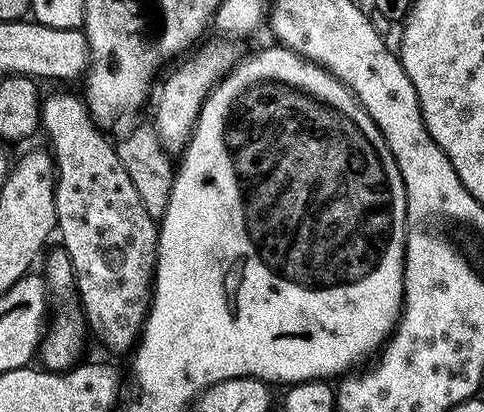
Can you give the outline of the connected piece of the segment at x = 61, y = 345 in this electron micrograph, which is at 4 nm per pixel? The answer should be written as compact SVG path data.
M62 246L53 248L46 253L47 261L45 256L42 261L43 269L41 269L47 282L50 299L53 301L53 311L50 313L49 323L43 333L43 343L39 345L37 356L40 361L43 359L41 364L44 369L61 372L80 363L82 356L79 355L83 352L83 343L87 340L87 334L89 336L89 325L77 299L73 262Z

